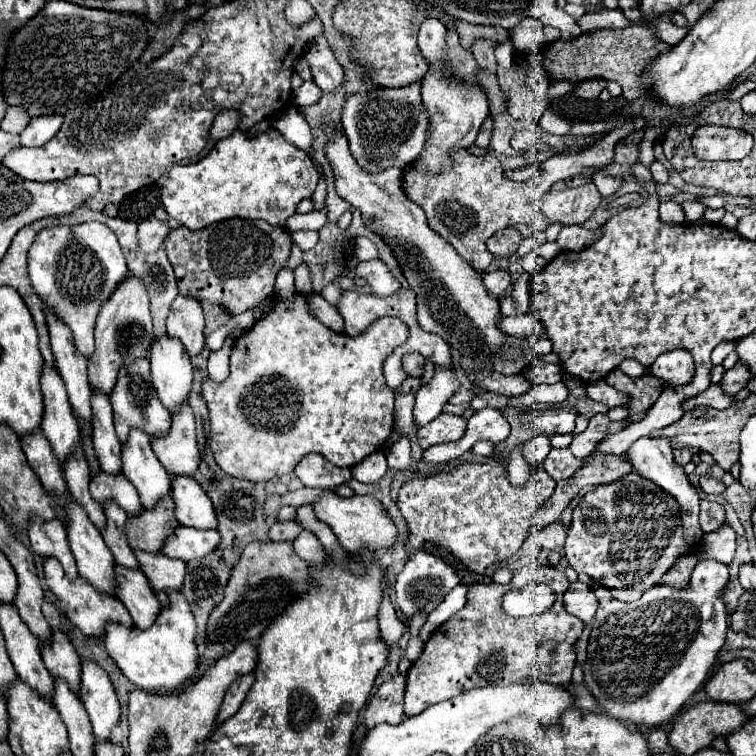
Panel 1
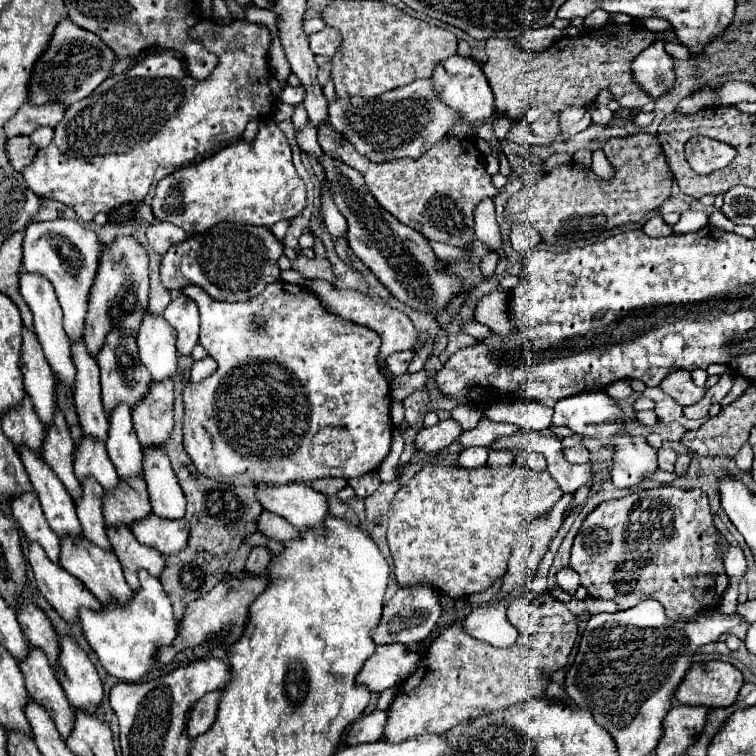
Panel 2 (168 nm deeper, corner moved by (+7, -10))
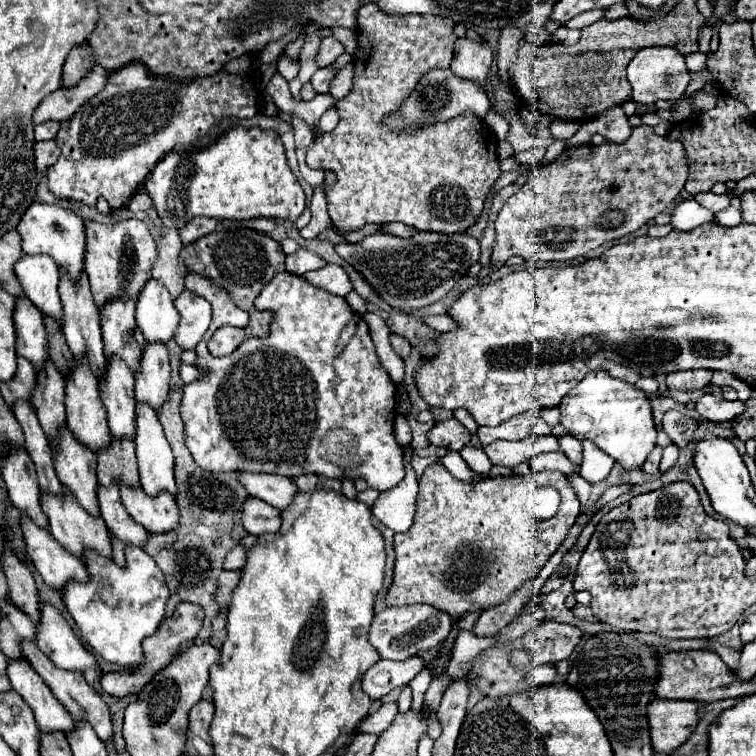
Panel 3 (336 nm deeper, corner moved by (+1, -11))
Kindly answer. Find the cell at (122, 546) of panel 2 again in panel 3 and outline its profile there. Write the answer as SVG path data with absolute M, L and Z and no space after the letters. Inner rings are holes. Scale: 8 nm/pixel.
M101 488L97 490L101 518L105 520L113 546L113 560L117 566L125 566L125 548L137 546L145 548L149 540L149 532L141 528L123 508L119 498L119 488Z

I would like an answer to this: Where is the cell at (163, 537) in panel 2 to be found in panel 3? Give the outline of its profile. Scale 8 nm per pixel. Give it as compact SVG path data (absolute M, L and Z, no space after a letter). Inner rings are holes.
M121 488L121 502L129 516L149 534L167 534L179 526L179 508L173 496L145 496L141 488Z

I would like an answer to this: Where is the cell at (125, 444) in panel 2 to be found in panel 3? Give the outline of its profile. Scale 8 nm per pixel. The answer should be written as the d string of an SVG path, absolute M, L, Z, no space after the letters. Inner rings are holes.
M117 356L107 364L105 382L99 382L101 400L109 414L109 430L117 440L135 440L135 400L133 384L135 376L125 368Z

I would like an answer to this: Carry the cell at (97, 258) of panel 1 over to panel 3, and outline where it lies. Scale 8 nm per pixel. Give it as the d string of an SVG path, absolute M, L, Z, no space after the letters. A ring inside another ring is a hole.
M31 204L21 218L21 224L17 226L17 232L23 238L23 250L27 256L45 254L55 260L59 268L65 268L67 274L77 284L77 278L83 272L85 262L85 220L65 208L49 206L49 204Z

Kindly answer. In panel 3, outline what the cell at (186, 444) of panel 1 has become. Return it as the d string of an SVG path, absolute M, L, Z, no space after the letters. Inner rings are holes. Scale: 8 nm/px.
M147 344L141 370L135 376L135 400L149 404L157 414L169 402L169 356L163 344Z

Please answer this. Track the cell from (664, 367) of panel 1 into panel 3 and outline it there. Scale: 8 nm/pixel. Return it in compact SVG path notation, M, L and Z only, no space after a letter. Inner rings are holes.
M705 394L701 400L697 400L695 410L709 422L729 422L733 416L739 416L743 412L741 400L715 400L715 396Z

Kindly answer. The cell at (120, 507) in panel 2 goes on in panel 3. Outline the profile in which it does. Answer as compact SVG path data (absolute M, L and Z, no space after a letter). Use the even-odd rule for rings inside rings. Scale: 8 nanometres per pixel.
M113 440L113 452L97 456L97 478L101 486L111 486L115 482L139 488L135 444L131 440Z

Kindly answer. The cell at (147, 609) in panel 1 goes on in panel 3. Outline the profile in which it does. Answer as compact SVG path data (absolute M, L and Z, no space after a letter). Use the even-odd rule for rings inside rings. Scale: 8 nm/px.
M65 492L65 500L53 500L53 496L43 496L43 504L45 504L45 514L49 516L49 532L51 536L75 558L85 560L87 552L95 552L99 556L111 558L111 540L109 540L109 530L105 526L105 522L93 520L93 516L89 516L79 504L77 500L73 500L73 496L69 496L69 492Z

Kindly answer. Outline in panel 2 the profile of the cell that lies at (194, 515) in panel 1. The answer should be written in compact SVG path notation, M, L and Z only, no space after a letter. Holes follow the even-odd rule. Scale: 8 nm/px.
M161 447L143 451L143 479L151 495L151 507L157 517L181 519L185 515L185 495L171 469L169 457Z

